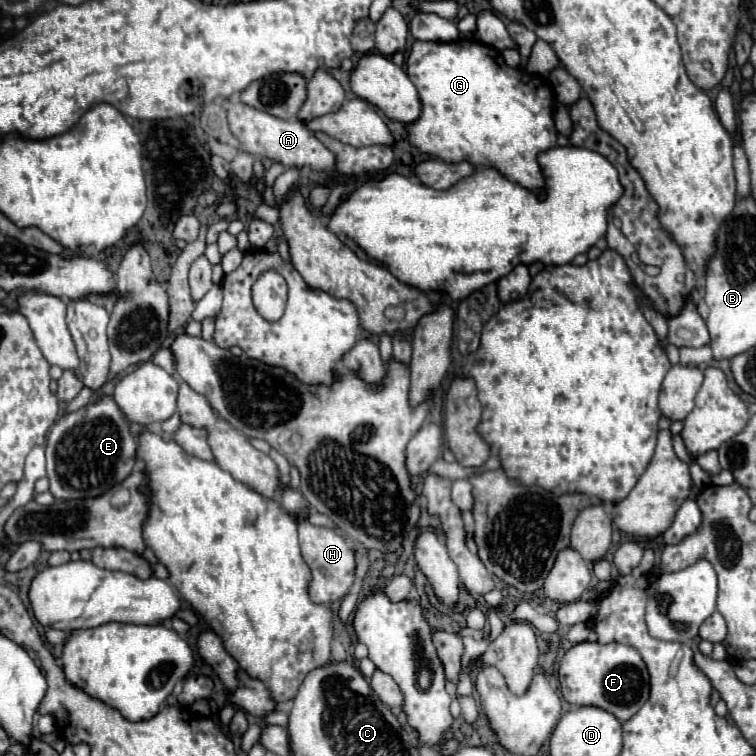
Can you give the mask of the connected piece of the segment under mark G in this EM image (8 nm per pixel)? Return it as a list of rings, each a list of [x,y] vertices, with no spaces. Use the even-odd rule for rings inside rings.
[[[473,40],[455,42],[415,42],[407,58],[407,76],[419,90],[423,104],[421,118],[409,124],[409,142],[421,152],[431,154],[443,162],[469,162],[473,168],[495,168],[507,180],[531,190],[539,198],[545,196],[545,180],[539,168],[539,152],[557,146],[557,128],[553,118],[555,94],[545,78],[525,76],[517,68],[503,62],[501,52]]]

